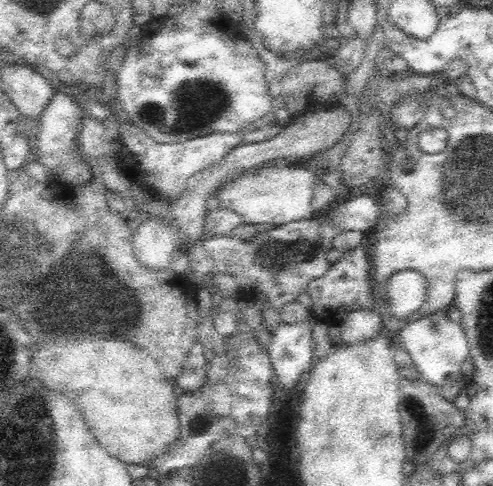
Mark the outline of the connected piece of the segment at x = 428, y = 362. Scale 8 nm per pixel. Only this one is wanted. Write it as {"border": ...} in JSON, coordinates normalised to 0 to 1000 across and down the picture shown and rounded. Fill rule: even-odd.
{"border":[[[870,646],[836,658],[799,691],[801,704],[828,722],[850,774],[884,794],[931,788],[937,747],[951,730],[945,687],[935,667],[917,663],[905,646]]]}

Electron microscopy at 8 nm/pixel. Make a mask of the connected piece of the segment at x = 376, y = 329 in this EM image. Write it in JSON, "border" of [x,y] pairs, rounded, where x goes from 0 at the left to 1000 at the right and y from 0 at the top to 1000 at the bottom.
{"border":[[[716,638],[694,658],[684,712],[746,704],[771,691],[775,654],[757,638]]]}

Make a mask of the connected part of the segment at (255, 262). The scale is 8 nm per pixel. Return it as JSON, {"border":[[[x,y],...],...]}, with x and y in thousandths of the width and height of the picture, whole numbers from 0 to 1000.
{"border":[[[651,449],[592,455],[531,475],[507,494],[473,486],[416,486],[383,514],[381,560],[389,560],[385,580],[406,593],[414,568],[422,562],[450,562],[471,568],[483,586],[483,611],[499,621],[519,623],[531,640],[531,671],[552,683],[574,665],[570,638],[588,621],[600,621],[604,609],[623,601],[633,576],[657,570],[669,553],[663,535],[663,510],[649,500],[643,484]]]}

